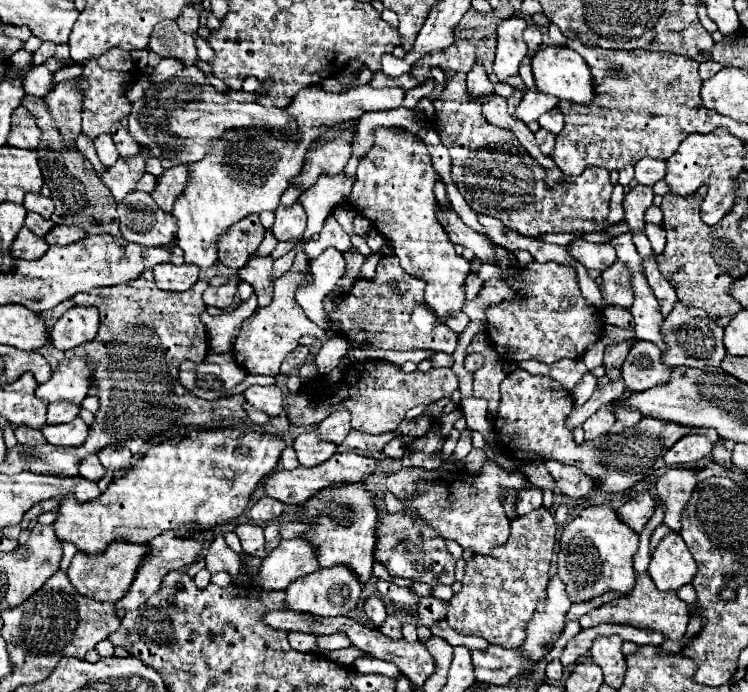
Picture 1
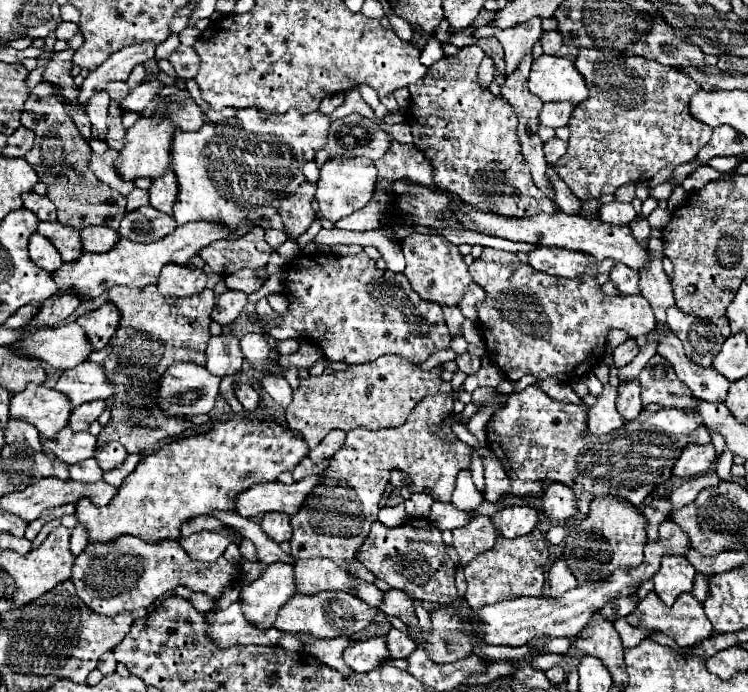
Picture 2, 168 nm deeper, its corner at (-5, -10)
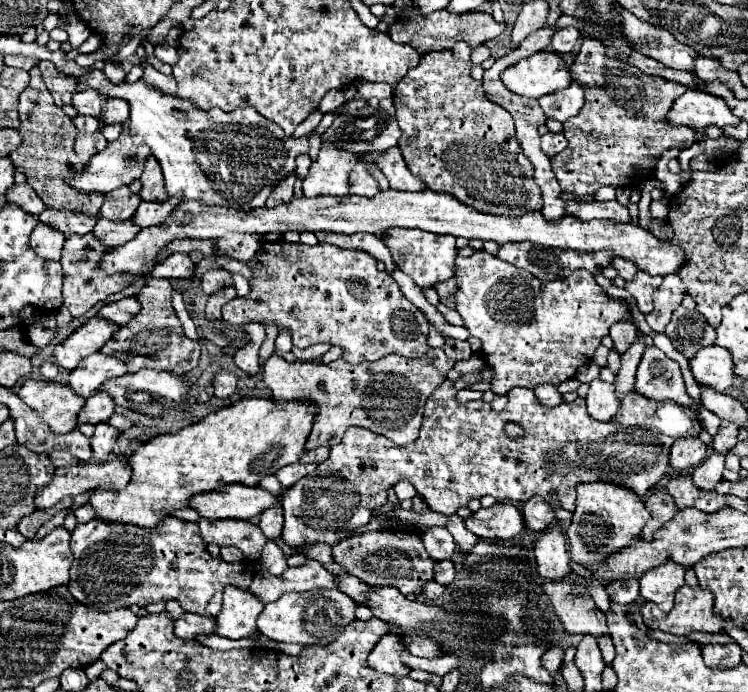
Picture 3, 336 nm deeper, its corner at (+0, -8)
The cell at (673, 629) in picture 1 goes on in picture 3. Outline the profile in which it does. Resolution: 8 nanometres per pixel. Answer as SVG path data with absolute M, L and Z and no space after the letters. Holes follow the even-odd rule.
M682 586L676 592L676 604L672 612L658 618L656 604L646 602L642 608L644 624L652 630L670 632L676 636L686 636L690 632L722 632L724 622L714 612L712 592L700 586Z

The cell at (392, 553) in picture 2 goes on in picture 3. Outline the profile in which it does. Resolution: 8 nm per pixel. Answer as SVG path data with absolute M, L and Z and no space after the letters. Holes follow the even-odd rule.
M380 530L356 534L340 540L332 546L332 558L348 574L356 576L368 586L394 586L406 594L420 594L422 586L434 578L434 560L424 550L424 544L416 532Z

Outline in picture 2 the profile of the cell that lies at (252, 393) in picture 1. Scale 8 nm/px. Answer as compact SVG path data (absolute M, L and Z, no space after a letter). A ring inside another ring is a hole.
M237 384L237 386L235 386L235 396L237 396L237 400L243 404L243 408L249 410L249 412L259 406L257 390L251 388L249 384Z

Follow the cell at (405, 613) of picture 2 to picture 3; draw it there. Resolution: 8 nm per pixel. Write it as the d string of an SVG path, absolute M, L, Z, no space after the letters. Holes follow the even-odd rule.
M350 574L336 576L336 579L338 589L350 596L356 604L364 598L364 592L366 592L366 590L370 590L370 586L368 586L368 584L364 584L364 582L361 582L358 578Z

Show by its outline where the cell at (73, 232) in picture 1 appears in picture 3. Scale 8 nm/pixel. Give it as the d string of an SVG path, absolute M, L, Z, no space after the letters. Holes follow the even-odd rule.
M100 218L92 232L96 234L96 238L98 238L102 244L108 244L108 246L122 246L122 244L126 244L128 240L132 240L132 238L140 232L140 228L138 228L132 220L112 222L112 220Z

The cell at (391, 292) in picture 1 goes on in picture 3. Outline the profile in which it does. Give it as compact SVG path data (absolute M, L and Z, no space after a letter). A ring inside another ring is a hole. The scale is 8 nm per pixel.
M286 240L262 242L260 252L248 260L248 268L252 270L250 294L238 296L222 308L222 318L228 324L242 326L246 322L276 322L278 328L292 330L296 348L310 348L318 342L330 342L332 346L344 348L344 358L352 364L360 364L364 360L374 362L388 354L422 358L428 352L428 320L412 302L404 298L396 280L386 272L380 272L376 268L376 260L362 250L344 250L324 242L318 242L316 246L300 242L292 244Z

